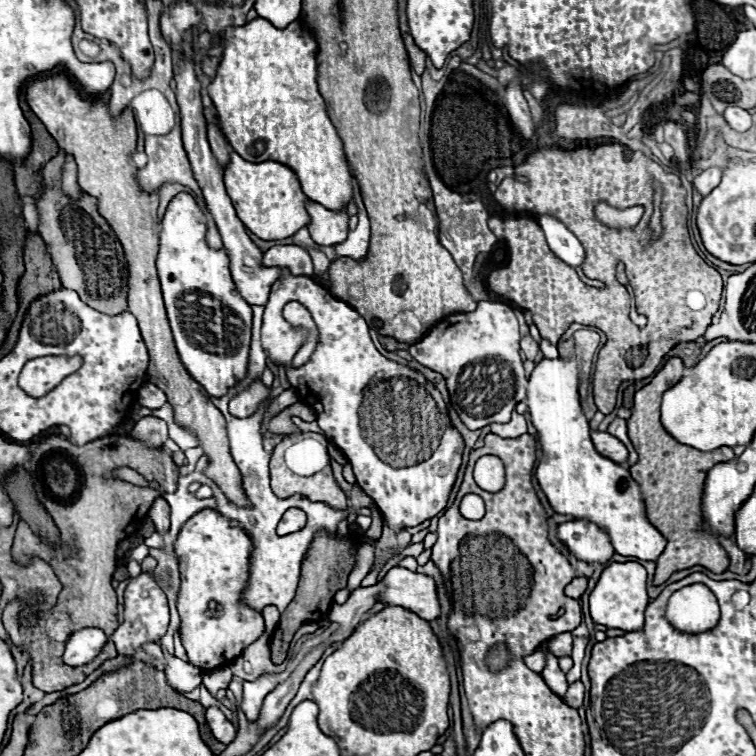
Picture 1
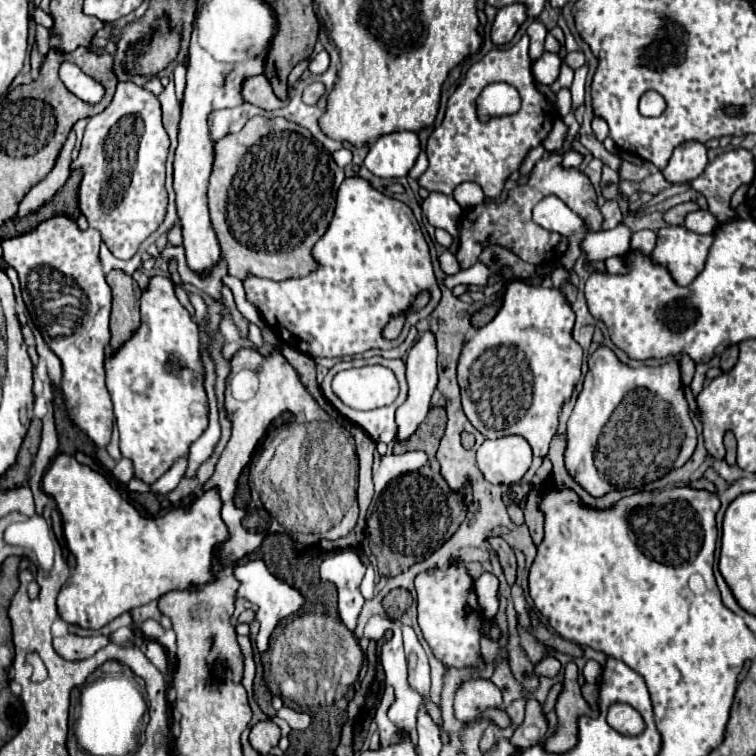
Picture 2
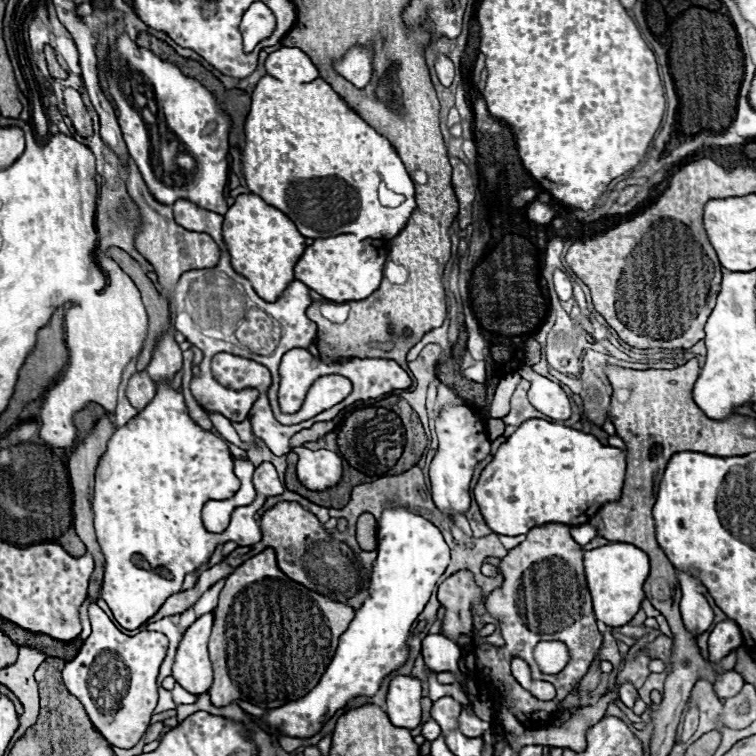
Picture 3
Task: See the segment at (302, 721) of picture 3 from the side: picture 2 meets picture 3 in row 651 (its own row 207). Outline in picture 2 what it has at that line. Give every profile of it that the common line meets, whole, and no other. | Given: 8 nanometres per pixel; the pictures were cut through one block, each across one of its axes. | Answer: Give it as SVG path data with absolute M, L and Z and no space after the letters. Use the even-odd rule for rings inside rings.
M350 176L342 182L342 186L338 190L338 198L336 198L334 218L328 226L328 232L314 246L314 258L318 260L320 268L306 278L288 280L288 282L272 282L266 278L248 276L244 280L246 298L260 310L260 314L264 316L266 324L274 330L274 334L282 342L294 346L296 350L300 350L312 358L318 358L318 356L340 358L340 356L356 356L370 348L380 348L380 350L396 348L398 344L404 342L408 330L422 316L426 318L438 306L438 302L442 298L438 280L434 276L428 244L424 240L424 234L422 234L420 224L416 222L412 210L406 204L378 192L376 188L372 188L372 184L368 180L364 180L360 176ZM426 288L430 288L430 292L432 292L430 304L420 312L412 312L412 314L408 312L402 334L396 340L386 342L380 334L384 324L396 312L408 310L414 296Z

